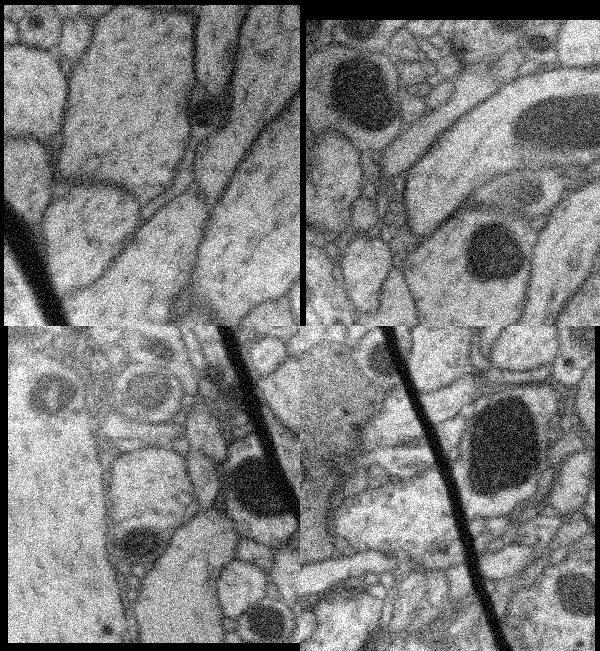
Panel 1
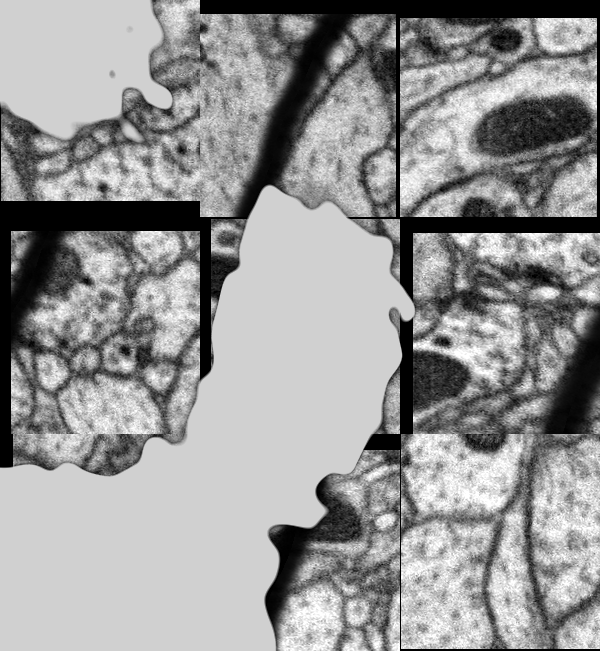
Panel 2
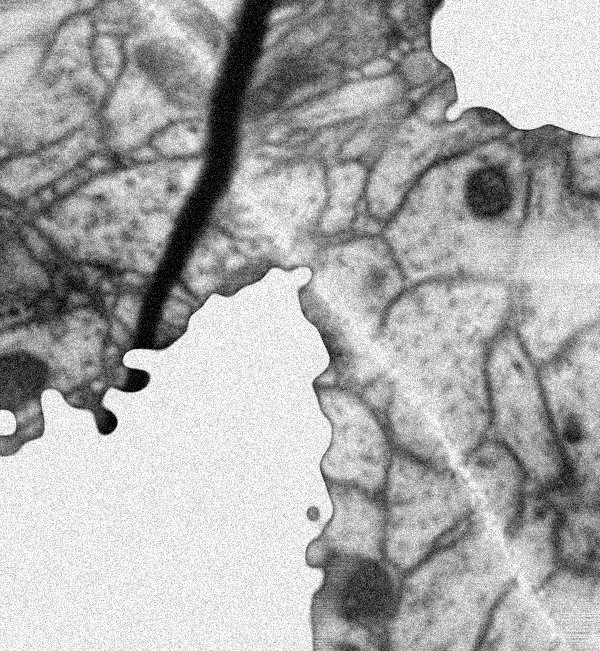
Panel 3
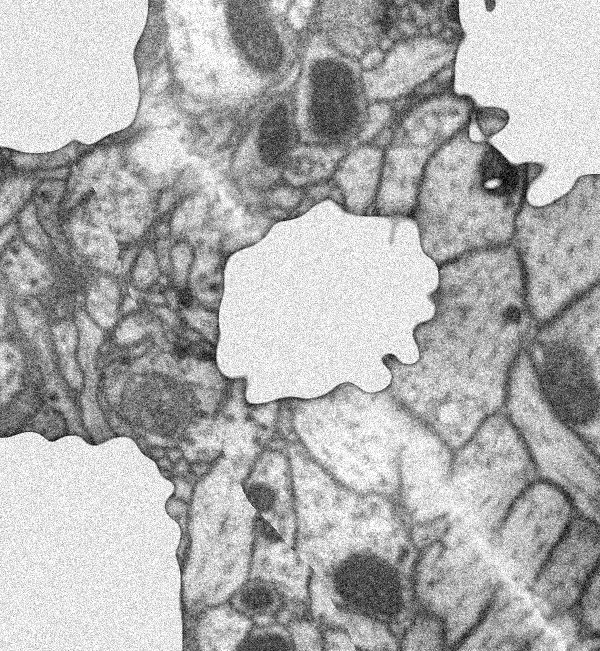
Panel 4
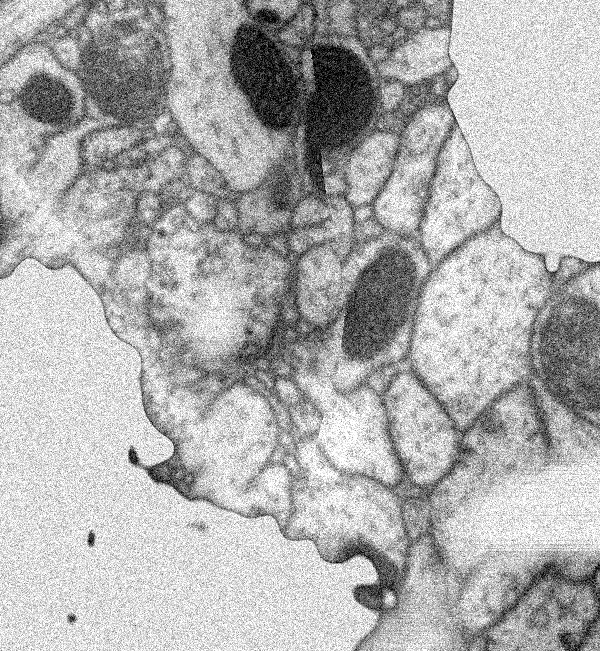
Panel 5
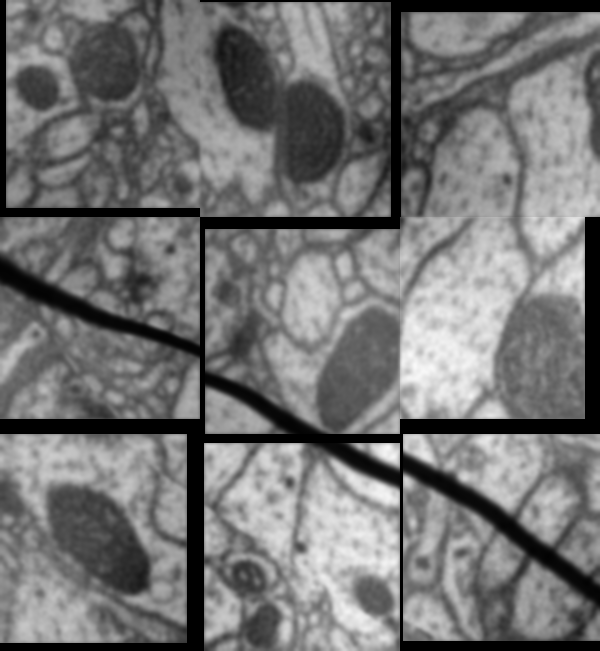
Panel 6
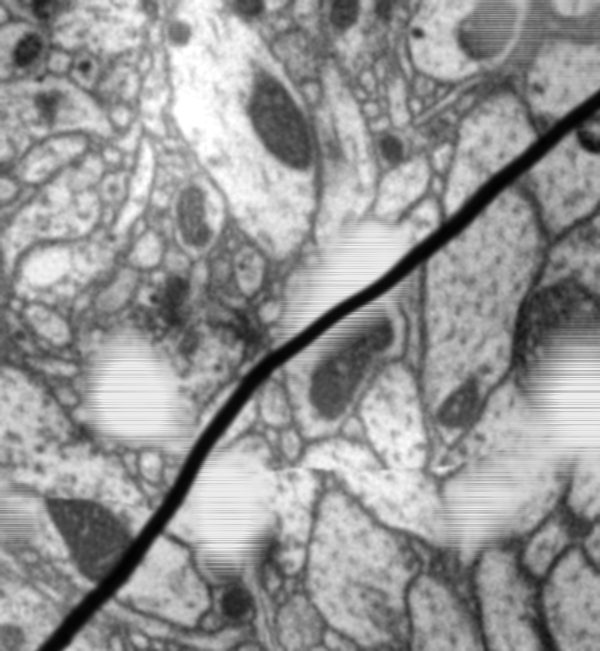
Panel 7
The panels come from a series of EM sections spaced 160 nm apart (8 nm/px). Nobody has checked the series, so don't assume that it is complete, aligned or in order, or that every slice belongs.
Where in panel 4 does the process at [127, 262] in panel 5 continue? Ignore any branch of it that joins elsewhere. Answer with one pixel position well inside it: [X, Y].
[145, 270]

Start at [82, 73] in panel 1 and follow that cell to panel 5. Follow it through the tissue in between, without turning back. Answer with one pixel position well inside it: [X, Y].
[473, 323]

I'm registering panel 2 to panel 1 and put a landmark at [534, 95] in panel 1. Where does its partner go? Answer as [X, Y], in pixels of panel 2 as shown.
[517, 84]

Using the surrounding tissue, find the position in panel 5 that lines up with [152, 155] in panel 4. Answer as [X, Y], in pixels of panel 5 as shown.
[143, 172]

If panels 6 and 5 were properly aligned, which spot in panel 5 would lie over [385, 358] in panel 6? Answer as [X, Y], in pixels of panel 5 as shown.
[400, 307]

